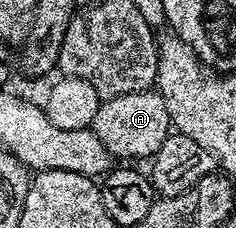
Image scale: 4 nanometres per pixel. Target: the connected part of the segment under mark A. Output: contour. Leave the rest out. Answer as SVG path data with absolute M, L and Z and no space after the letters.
M156 90L102 100L91 127L110 157L118 156L121 162L148 161L171 134L167 106L163 106L163 98Z

